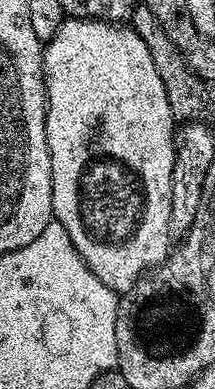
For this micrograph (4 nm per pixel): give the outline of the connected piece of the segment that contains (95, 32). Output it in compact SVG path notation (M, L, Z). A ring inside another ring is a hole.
M66 18L65 23L59 25L59 33L55 33L55 37L51 37L44 44L43 54L45 57L45 124L47 125L47 149L51 153L53 218L56 222L63 225L63 229L67 229L67 237L71 237L71 245L75 245L79 257L83 257L83 261L89 266L91 273L95 273L95 277L99 277L99 281L103 281L103 285L107 285L112 291L128 293L132 291L142 275L152 271L154 267L160 267L171 254L171 236L169 234L169 222L171 221L171 173L175 165L177 148L175 146L175 120L171 113L171 105L167 105L167 89L163 89L163 81L159 81L159 72L155 69L155 61L151 61L151 53L147 53L147 45L143 45L143 37L139 37L139 33L135 33L132 26L129 25L118 25L104 19Z

